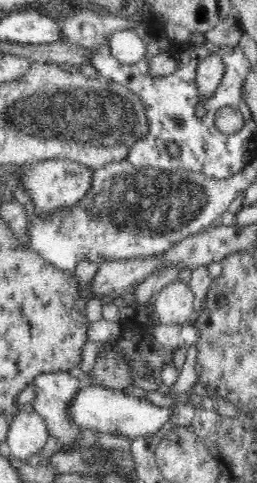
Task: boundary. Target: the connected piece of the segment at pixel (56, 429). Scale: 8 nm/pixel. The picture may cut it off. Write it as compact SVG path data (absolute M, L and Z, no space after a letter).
M59 371L37 376L33 385L36 387L33 408L44 418L58 450L68 448L70 444L74 444L75 450L84 450L80 447L82 429L71 420L71 412L68 411L79 392L78 380L69 371Z

